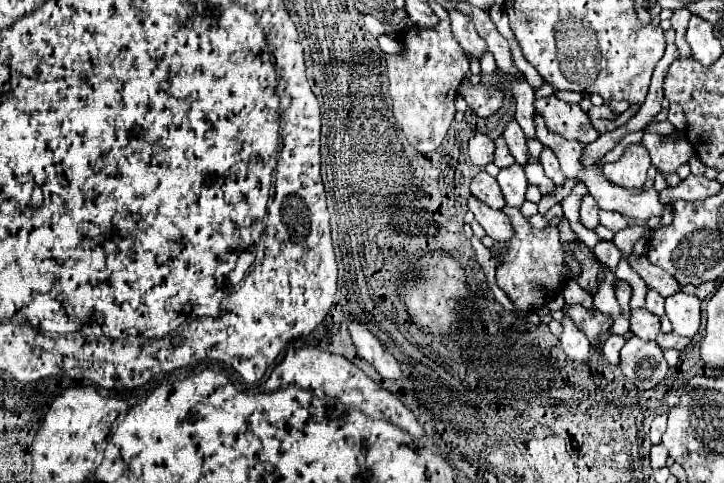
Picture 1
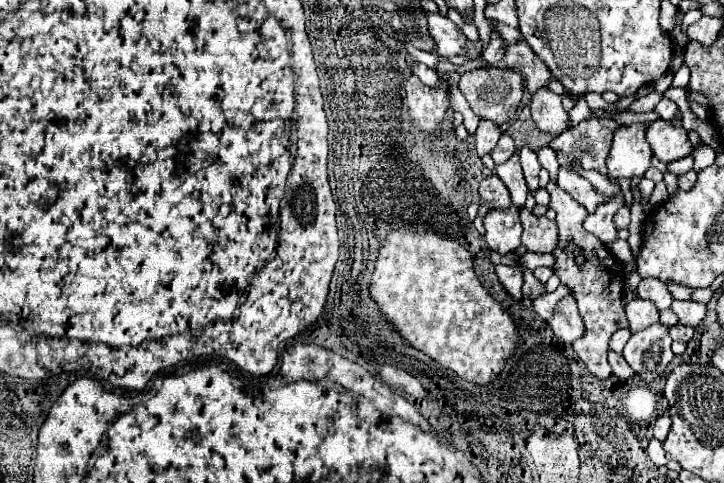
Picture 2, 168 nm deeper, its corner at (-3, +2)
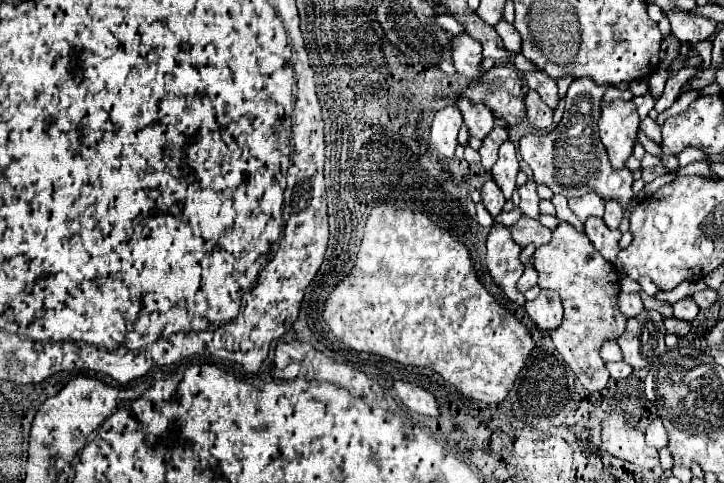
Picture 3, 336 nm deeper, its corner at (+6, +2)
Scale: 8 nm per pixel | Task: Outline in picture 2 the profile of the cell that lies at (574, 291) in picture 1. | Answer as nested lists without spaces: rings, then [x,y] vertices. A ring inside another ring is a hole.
[[[566,295],[556,303],[554,315],[548,319],[548,325],[552,327],[554,335],[564,343],[572,343],[584,333],[584,323],[578,315],[574,297]]]

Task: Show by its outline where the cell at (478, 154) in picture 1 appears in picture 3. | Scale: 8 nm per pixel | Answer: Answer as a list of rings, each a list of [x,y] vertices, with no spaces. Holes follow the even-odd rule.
[[[459,99],[457,107],[463,113],[463,119],[465,119],[465,125],[469,127],[471,137],[485,139],[495,125],[495,117],[491,117],[491,111],[485,105],[471,105],[467,99]]]

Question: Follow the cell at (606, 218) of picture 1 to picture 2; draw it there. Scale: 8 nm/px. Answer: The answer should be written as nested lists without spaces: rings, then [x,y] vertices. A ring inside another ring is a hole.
[[[624,205],[622,209],[616,211],[616,215],[614,215],[614,223],[616,223],[618,229],[626,229],[626,227],[630,225],[630,207],[628,207],[628,205]]]

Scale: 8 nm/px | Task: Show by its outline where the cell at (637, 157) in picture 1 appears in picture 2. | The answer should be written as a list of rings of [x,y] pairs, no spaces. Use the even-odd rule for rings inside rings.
[[[630,123],[618,125],[610,155],[606,159],[608,171],[612,177],[642,177],[650,167],[652,149],[646,141],[646,125]]]

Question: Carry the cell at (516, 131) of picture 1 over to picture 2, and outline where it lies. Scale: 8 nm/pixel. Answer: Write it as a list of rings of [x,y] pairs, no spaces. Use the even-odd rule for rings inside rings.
[[[528,147],[520,149],[520,163],[524,169],[524,177],[528,183],[528,189],[534,193],[538,189],[538,173],[540,173],[540,161],[536,157],[536,153],[532,153]]]

